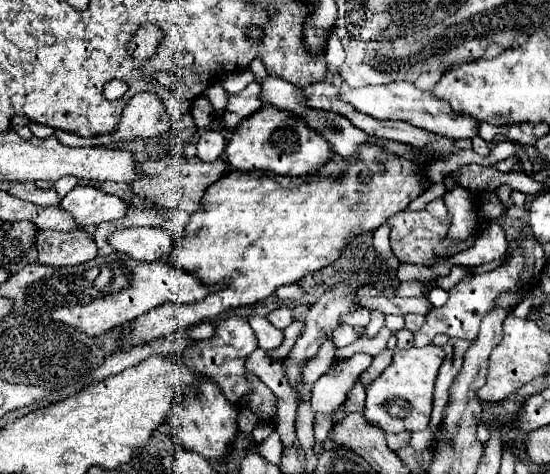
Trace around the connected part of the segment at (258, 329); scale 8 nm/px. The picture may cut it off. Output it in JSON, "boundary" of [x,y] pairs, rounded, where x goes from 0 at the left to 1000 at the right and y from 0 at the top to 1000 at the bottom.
{"boundary":[[[458,667],[451,679],[455,679],[458,696],[465,700],[469,726],[473,726],[476,738],[495,738],[495,734],[505,734],[505,730],[513,726],[513,717],[516,717],[513,696],[498,692],[484,671],[476,671],[476,667]]]}

